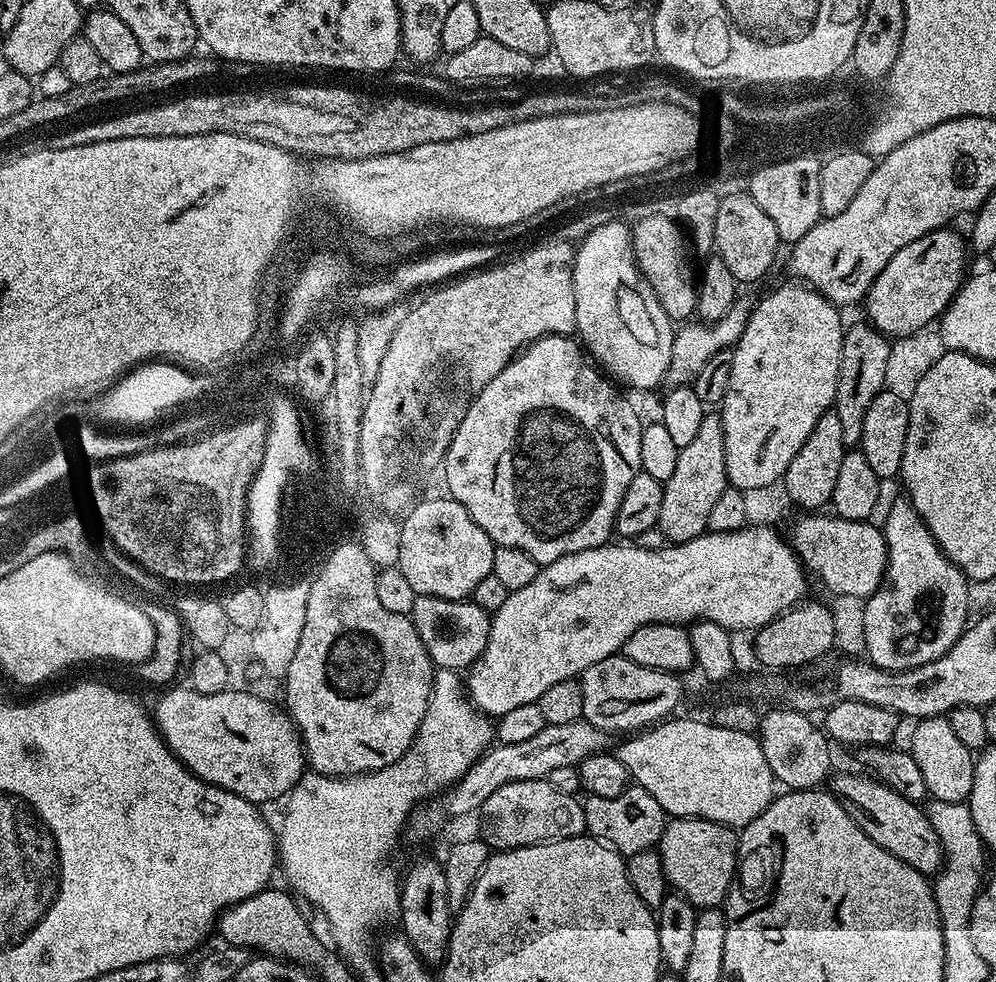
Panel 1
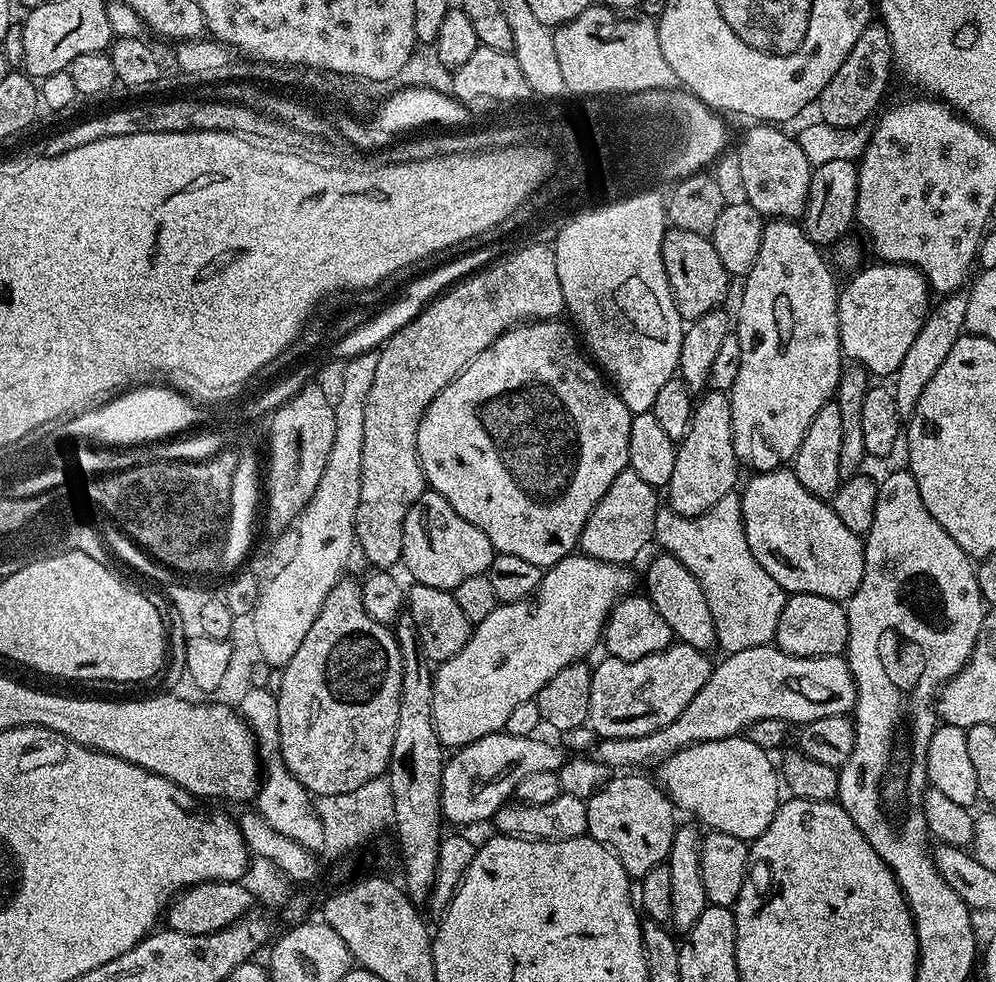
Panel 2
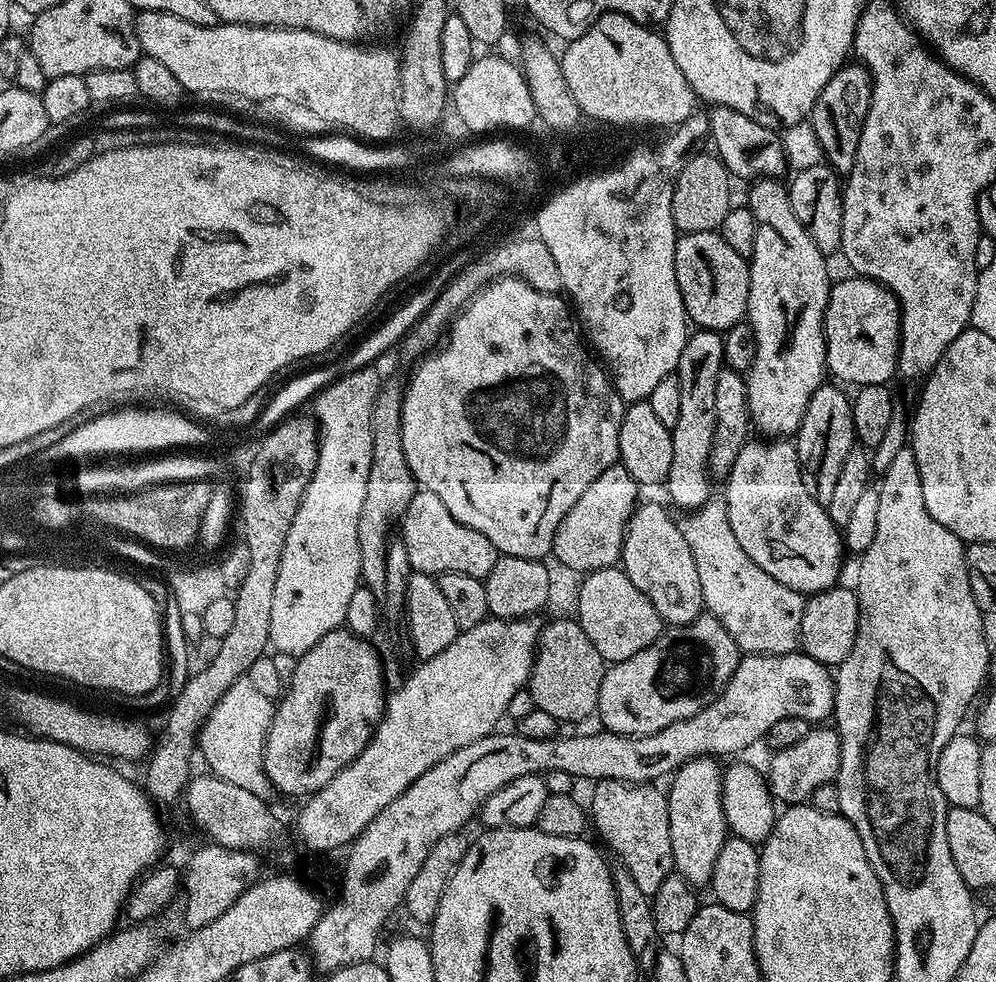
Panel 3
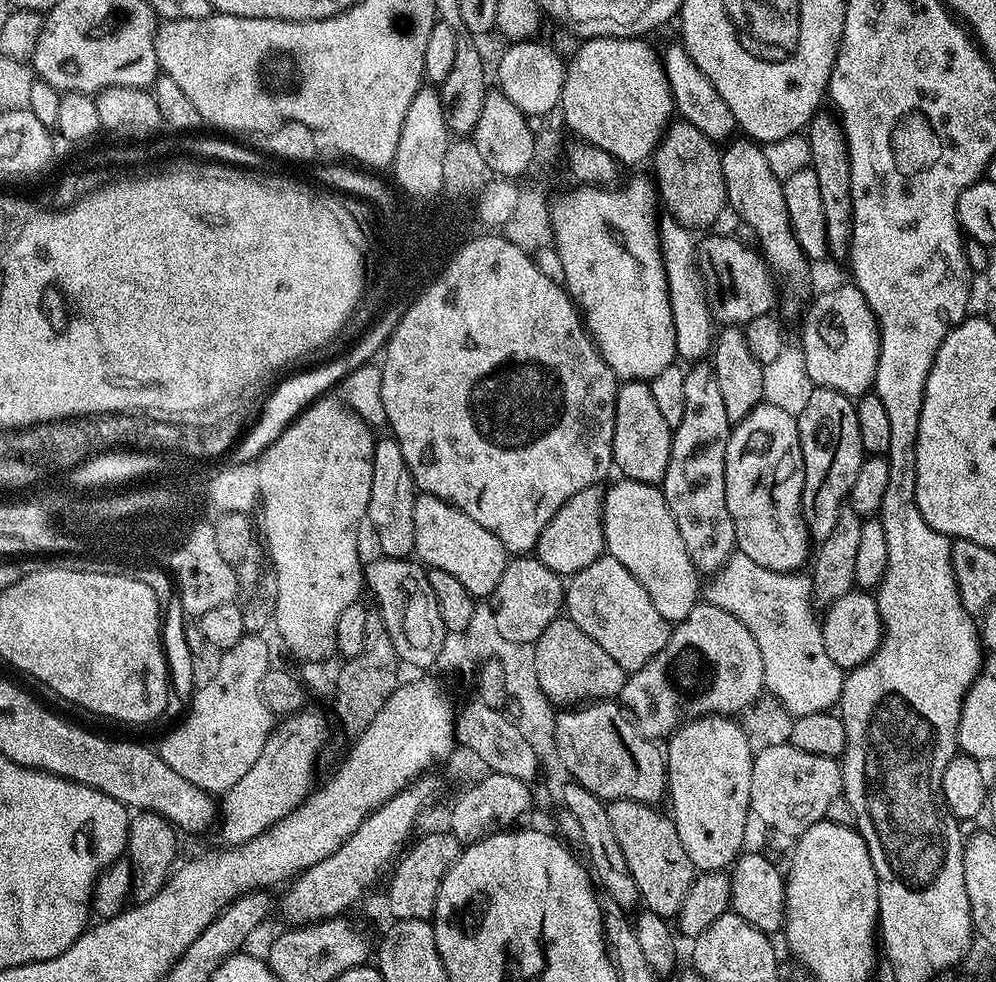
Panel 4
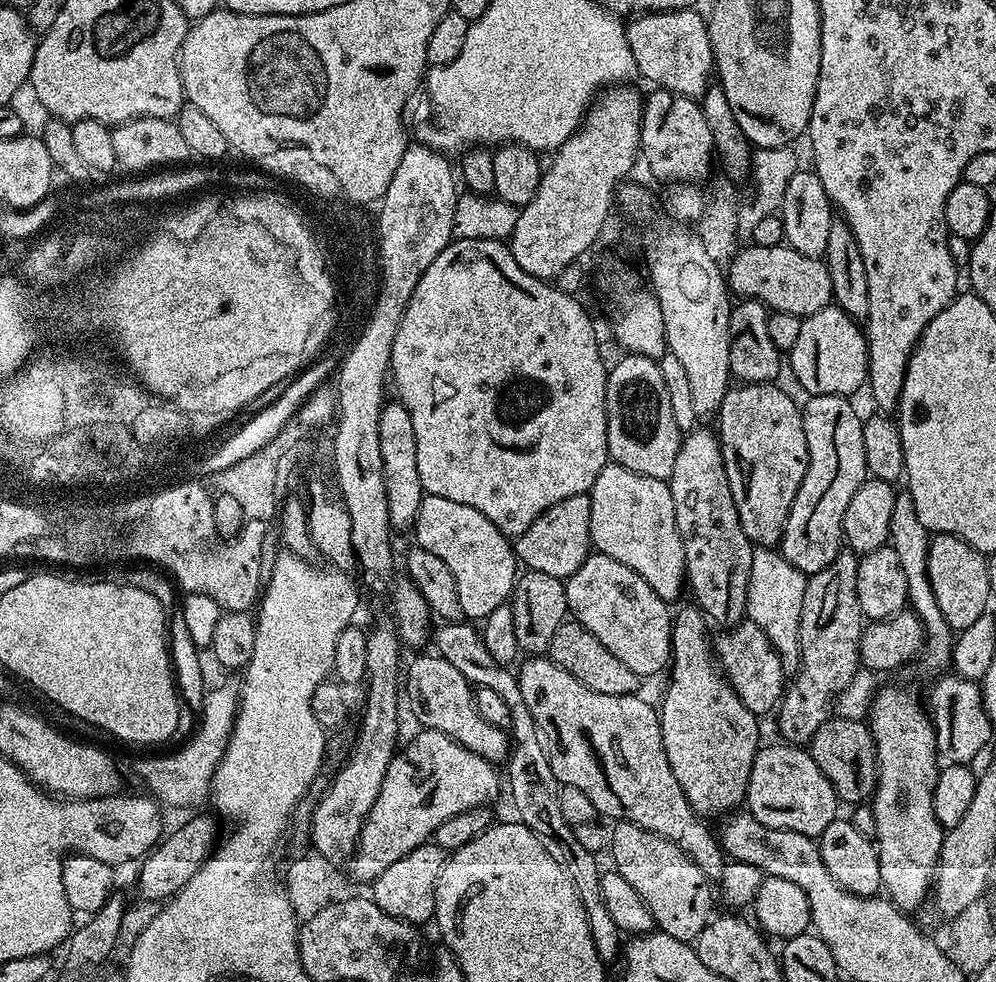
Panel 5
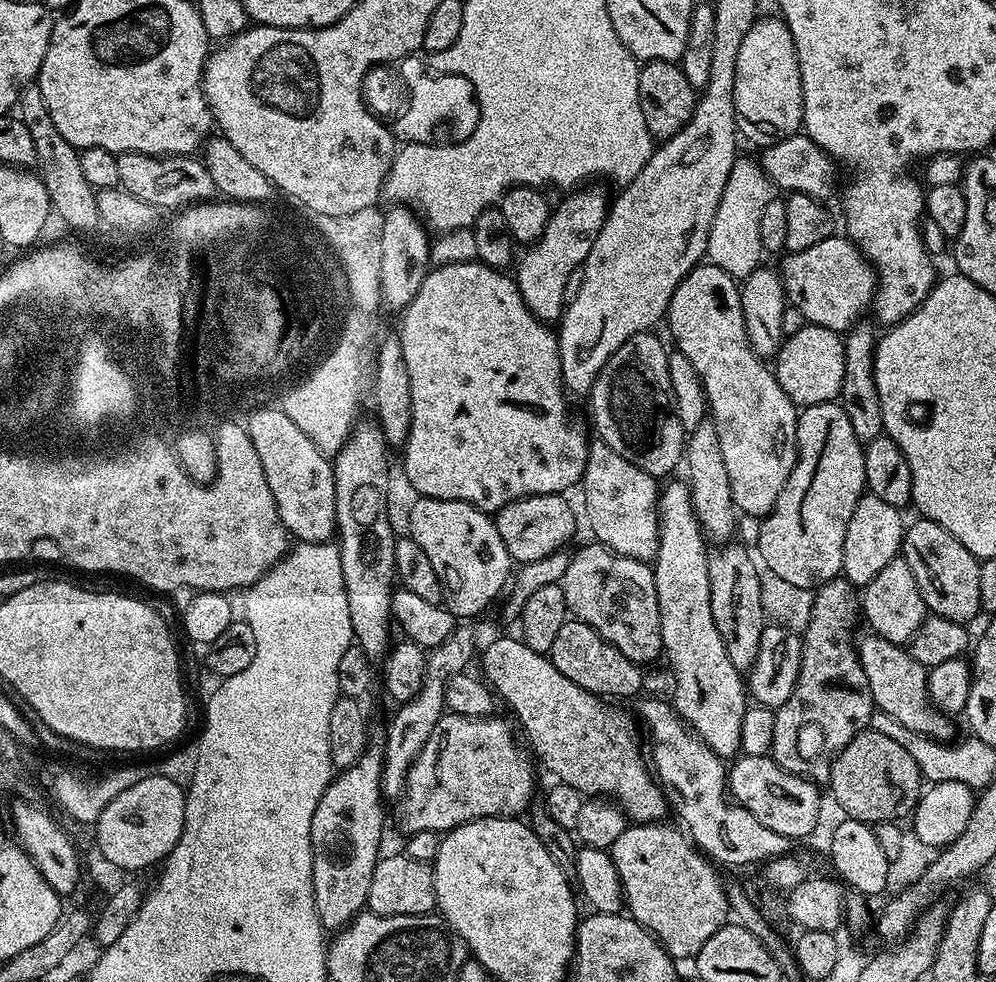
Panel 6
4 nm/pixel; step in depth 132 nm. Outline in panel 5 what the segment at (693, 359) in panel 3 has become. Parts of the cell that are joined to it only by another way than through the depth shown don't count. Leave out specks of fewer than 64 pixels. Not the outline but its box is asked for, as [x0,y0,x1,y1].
[667,426,754,629]

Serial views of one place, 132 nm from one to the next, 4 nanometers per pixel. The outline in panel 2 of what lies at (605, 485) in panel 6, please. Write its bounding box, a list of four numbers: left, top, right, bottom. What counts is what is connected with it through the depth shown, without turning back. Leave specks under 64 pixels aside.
[644,554,716,650]

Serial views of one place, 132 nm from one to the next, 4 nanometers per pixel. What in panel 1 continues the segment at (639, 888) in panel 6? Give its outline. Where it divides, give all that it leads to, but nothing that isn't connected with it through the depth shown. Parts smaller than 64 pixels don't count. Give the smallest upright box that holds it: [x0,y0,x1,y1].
[583,786,666,858]

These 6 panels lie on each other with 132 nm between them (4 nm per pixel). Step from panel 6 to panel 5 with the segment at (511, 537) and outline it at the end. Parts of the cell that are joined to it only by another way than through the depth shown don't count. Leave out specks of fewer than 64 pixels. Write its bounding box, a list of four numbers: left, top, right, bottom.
[514,495,593,581]

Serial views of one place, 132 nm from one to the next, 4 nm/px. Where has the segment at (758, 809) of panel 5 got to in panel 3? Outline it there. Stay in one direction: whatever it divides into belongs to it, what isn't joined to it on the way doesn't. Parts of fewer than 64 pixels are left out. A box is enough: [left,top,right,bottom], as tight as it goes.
[766,726,840,806]

